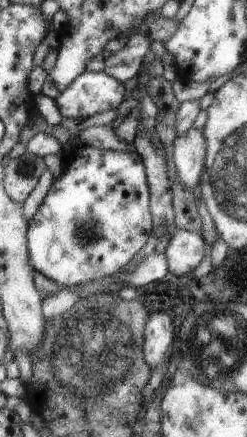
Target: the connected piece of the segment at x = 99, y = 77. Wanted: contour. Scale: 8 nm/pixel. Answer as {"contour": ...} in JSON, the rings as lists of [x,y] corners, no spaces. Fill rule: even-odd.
{"contour":[[[84,71],[55,101],[62,116],[83,122],[98,112],[118,108],[124,91],[123,82],[117,78],[105,72]]]}

